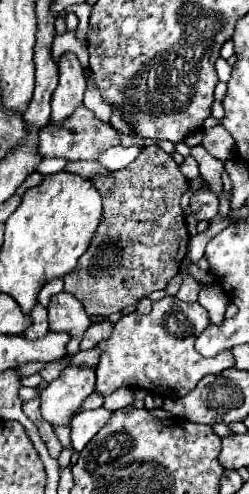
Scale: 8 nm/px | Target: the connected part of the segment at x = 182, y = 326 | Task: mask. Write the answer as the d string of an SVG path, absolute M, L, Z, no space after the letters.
M163 297L153 303L149 315L123 315L107 341L99 343L103 355L97 365L99 395L109 395L119 387L139 387L165 399L179 399L193 391L205 375L217 375L233 367L233 353L219 353L217 357L203 357L195 351L195 339L207 329L209 313L199 303L185 303L177 297Z

